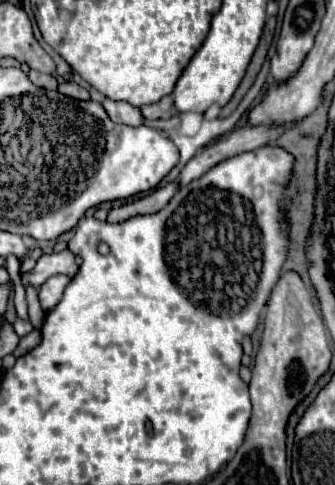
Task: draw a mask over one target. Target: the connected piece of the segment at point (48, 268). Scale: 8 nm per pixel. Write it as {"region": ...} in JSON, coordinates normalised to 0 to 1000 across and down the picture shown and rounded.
{"region":[[[197,511],[185,520],[158,520],[152,524],[131,524],[107,548],[90,561],[66,561],[66,586],[78,590],[101,590],[119,594],[149,569],[161,565],[197,565],[197,569],[221,569],[233,561],[233,544],[221,524]]]}

